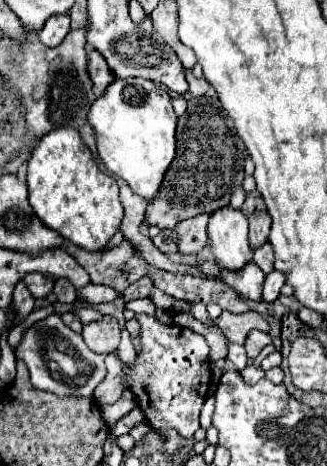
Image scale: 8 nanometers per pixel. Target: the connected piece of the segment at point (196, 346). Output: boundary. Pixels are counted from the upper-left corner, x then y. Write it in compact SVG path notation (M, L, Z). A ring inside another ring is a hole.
M135 314L141 324L141 344L143 350L133 364L123 364L117 356L107 356L107 376L95 388L95 402L99 406L113 404L123 394L123 378L129 382L129 390L135 394L141 410L145 412L147 422L159 428L173 428L183 437L193 437L199 428L199 412L207 398L211 384L209 370L209 346L205 338L189 328L161 324L149 314ZM125 374L125 376L123 376Z

